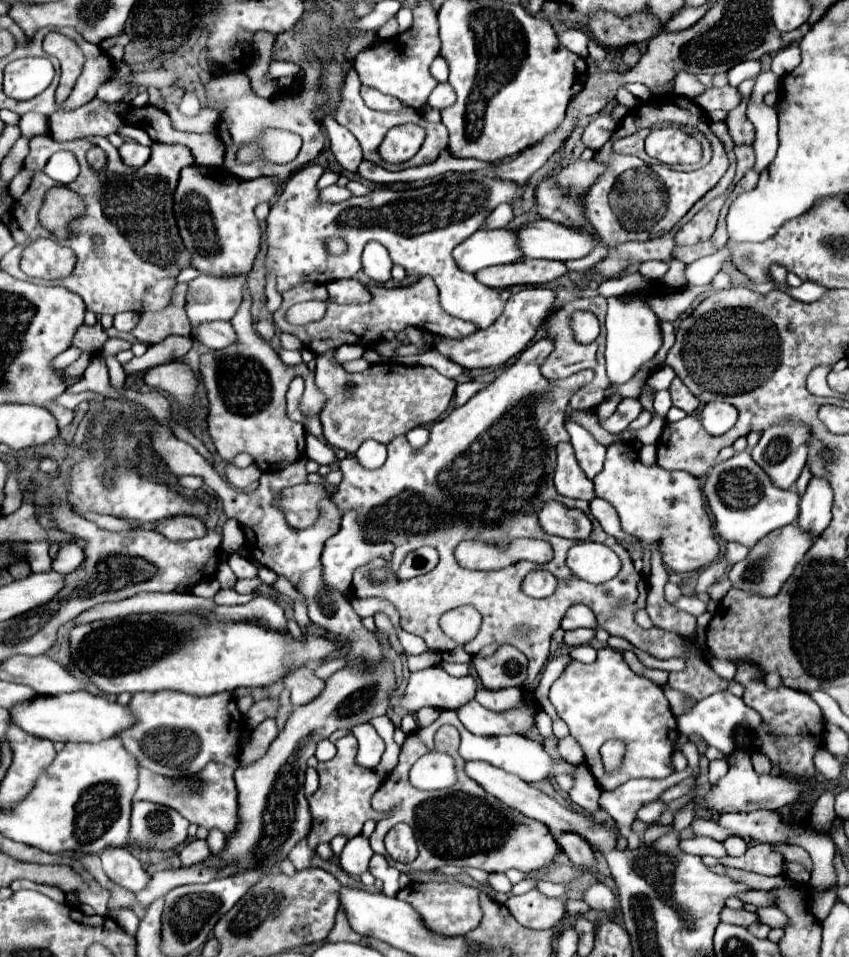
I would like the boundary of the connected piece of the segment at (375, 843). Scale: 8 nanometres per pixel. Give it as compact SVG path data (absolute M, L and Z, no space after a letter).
M408 735L406 743L402 745L402 751L400 751L400 763L394 767L394 771L386 777L386 781L374 793L372 807L376 811L390 811L390 817L378 821L374 833L370 835L370 847L372 847L374 853L388 855L382 841L384 841L384 833L390 827L394 827L396 823L412 823L412 829L414 829L416 839L418 839L418 849L420 849L418 857L412 861L412 869L422 869L422 871L434 871L434 869L444 867L444 865L478 867L478 869L484 869L487 873L504 873L508 869L534 871L534 869L546 867L560 853L560 847L558 847L558 843L554 843L554 837L550 835L546 825L542 825L540 821L534 821L530 817L524 817L522 813L502 805L502 801L498 801L496 797L488 795L476 781L472 781L464 773L464 763L460 761L460 755L458 755L458 761L456 761L458 781L456 781L454 787L450 787L446 791L418 791L418 789L414 789L408 781L408 771L426 753L428 753L426 745L422 745L422 741L416 735Z

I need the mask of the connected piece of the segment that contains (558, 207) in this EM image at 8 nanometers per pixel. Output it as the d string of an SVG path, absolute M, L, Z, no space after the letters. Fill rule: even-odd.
M576 159L572 161L564 171L560 171L558 175L554 175L552 179L542 181L536 187L536 203L538 203L538 213L544 219L552 219L556 223L568 225L568 227L582 227L584 223L584 209L582 209L582 197L586 193L586 189L598 179L598 175L604 171L604 167L600 163L592 161L582 161Z

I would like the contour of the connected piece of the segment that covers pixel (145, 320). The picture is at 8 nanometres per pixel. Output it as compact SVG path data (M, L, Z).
M180 283L174 289L172 303L160 313L144 313L140 323L134 327L132 335L146 345L160 343L168 335L190 335L190 321L184 311L186 303L186 283Z

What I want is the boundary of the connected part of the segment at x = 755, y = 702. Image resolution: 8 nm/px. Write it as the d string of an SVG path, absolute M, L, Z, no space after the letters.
M738 661L736 663L738 671L736 671L736 683L742 683L746 687L744 691L744 703L752 709L756 709L762 715L764 725L760 729L754 731L756 739L756 751L768 755L772 759L774 765L778 765L782 769L784 775L794 775L800 779L812 779L816 775L816 767L814 767L814 753L818 747L822 747L822 729L824 729L824 717L820 707L810 699L808 693L796 691L796 689L788 689L788 687L780 687L780 689L768 689L764 681L760 681L758 677L758 669L754 669L754 665L746 665L746 661Z

